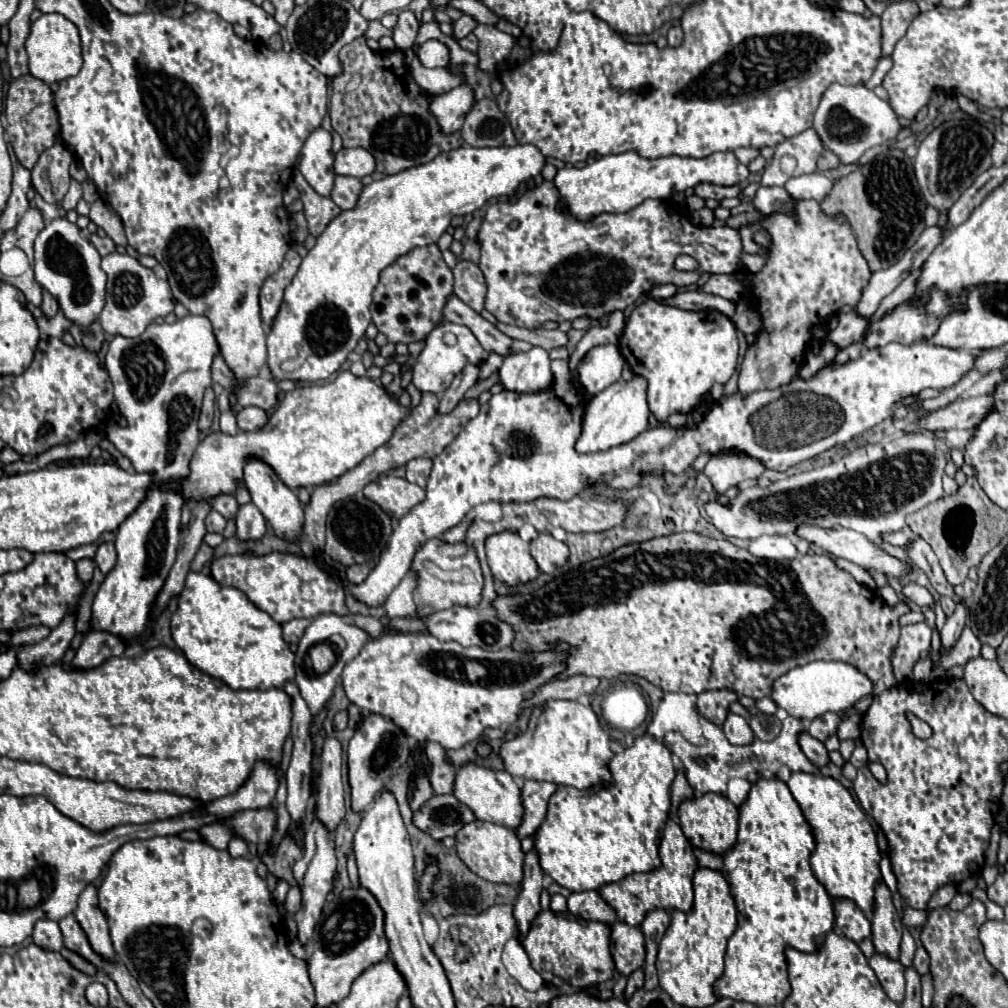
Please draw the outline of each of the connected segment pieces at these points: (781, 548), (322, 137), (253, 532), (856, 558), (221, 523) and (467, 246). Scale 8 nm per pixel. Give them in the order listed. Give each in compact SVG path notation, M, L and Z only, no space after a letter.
M762 535L762 537L758 537L750 543L748 551L756 557L774 559L774 561L798 557L798 551L796 551L794 543L786 535Z
M318 127L304 143L298 159L298 169L306 177L306 181L320 195L330 195L334 183L334 151L332 151L332 135Z
M254 503L240 505L234 519L236 519L236 529L238 529L236 535L242 541L260 539L266 533L266 521Z
M804 523L796 527L796 537L824 549L834 557L848 559L864 569L876 569L884 575L904 577L910 571L906 563L888 555L878 545L868 541L864 535L850 529L822 529Z
M210 511L208 513L208 519L206 519L206 531L208 533L222 533L226 527L226 519L218 513L218 511Z
M468 239L466 243L464 243L464 251L462 251L462 259L468 259L468 261L478 261L480 259L480 245L478 245L478 241L474 241L474 239Z

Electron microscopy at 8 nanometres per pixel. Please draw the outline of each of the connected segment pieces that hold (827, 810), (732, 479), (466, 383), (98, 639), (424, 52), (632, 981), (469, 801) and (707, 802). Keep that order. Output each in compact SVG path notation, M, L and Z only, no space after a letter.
M792 773L788 787L800 805L804 819L812 827L816 847L810 855L810 865L816 879L826 887L832 899L852 899L864 913L872 911L874 887L882 879L878 867L880 849L862 807L840 781L822 773Z
M730 451L710 457L702 473L712 481L716 491L724 493L728 487L746 479L758 479L764 473L764 465L752 457Z
M468 363L468 367L464 367L464 371L460 371L460 375L456 375L456 379L450 383L448 391L444 393L442 401L440 401L440 413L450 413L458 401L464 397L464 393L478 381L478 365Z
M90 631L80 649L76 651L76 657L72 661L72 667L78 667L78 669L94 669L98 665L104 663L104 659L110 659L110 657L118 657L122 655L126 649L126 641L118 635L112 635L108 631Z
M428 39L426 43L420 45L418 57L424 67L446 67L450 61L450 51L442 41Z
M636 969L630 977L628 977L628 985L626 985L626 989L624 989L624 999L628 999L636 989L640 989L644 985L644 971L642 969Z
M468 761L462 767L458 767L458 771L456 771L452 795L456 799L460 799L460 803L464 803L474 813L474 817L480 821L498 823L508 829L516 829L522 821L524 807L522 807L522 799L520 799L520 789L514 783L512 775L508 775L506 771L480 767L474 761Z
M708 793L708 795L702 795L702 797L682 801L680 807L678 807L678 819L680 819L680 827L686 835L686 839L698 849L722 855L736 843L738 807L724 795Z

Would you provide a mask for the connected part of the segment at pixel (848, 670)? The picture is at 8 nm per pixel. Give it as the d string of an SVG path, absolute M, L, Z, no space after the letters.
M812 661L808 665L800 665L780 675L772 685L770 699L786 709L792 717L814 719L816 715L824 715L826 711L842 713L850 709L860 697L872 693L872 683L866 675L862 675L856 667L842 661Z

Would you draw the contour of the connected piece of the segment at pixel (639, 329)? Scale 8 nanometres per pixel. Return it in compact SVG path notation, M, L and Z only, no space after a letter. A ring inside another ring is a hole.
M648 299L628 317L620 353L636 375L646 377L650 411L664 423L670 413L692 411L714 383L732 377L738 363L738 337L734 323L720 311L684 311Z

